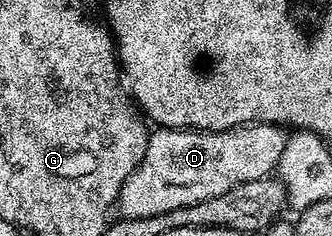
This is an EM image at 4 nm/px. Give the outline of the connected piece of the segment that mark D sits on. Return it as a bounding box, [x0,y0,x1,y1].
[116,125,288,219]

